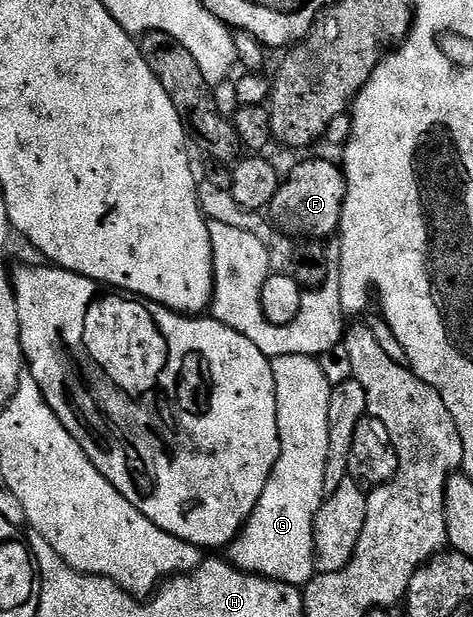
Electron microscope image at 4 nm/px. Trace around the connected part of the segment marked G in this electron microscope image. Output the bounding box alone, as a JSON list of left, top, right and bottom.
[227,355,333,588]

